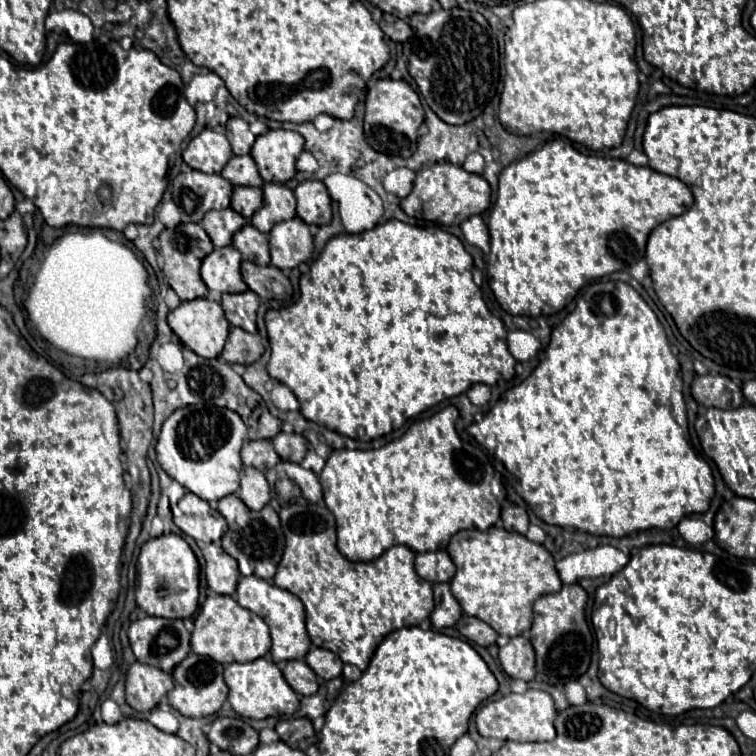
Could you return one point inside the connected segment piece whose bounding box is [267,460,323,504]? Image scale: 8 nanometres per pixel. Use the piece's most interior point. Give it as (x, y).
(309, 483)

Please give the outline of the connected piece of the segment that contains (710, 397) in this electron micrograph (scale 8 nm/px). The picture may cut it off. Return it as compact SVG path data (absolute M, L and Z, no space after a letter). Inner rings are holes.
M695 376L691 384L693 398L703 406L715 408L739 408L743 404L741 388L727 376Z

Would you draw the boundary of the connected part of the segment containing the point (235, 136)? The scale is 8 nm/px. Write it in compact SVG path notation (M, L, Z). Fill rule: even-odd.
M239 116L229 118L225 134L231 142L233 154L249 154L253 142L255 142L255 136L249 132L249 124L243 118L239 118Z

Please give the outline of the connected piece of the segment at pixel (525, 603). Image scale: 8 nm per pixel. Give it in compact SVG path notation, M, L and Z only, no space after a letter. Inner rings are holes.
M491 526L485 532L463 530L451 538L447 552L457 566L457 572L451 580L451 590L453 590L453 596L459 600L463 612L467 616L475 616L475 618L487 622L501 636L513 638L513 636L527 632L531 628L531 620L533 620L533 602L543 594L559 592L563 586L559 580L559 574L555 570L553 556L541 544L527 540L523 534L507 532L505 528Z

